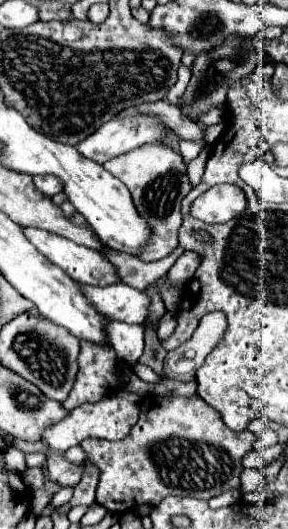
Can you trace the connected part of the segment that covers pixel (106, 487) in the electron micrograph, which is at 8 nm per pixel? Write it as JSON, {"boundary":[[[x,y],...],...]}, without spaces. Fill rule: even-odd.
{"boundary":[[[146,395],[140,401],[140,419],[132,427],[130,435],[122,441],[106,441],[106,439],[86,439],[80,447],[86,453],[86,461],[92,463],[98,471],[98,487],[96,487],[96,503],[106,507],[112,513],[124,513],[134,509],[136,505],[148,503],[158,505],[168,495],[182,495],[194,499],[212,499],[220,493],[232,491],[240,487],[240,473],[242,473],[242,457],[250,453],[256,443],[256,435],[252,431],[232,431],[220,419],[220,415],[204,403],[200,397],[160,397],[160,395]]]}

